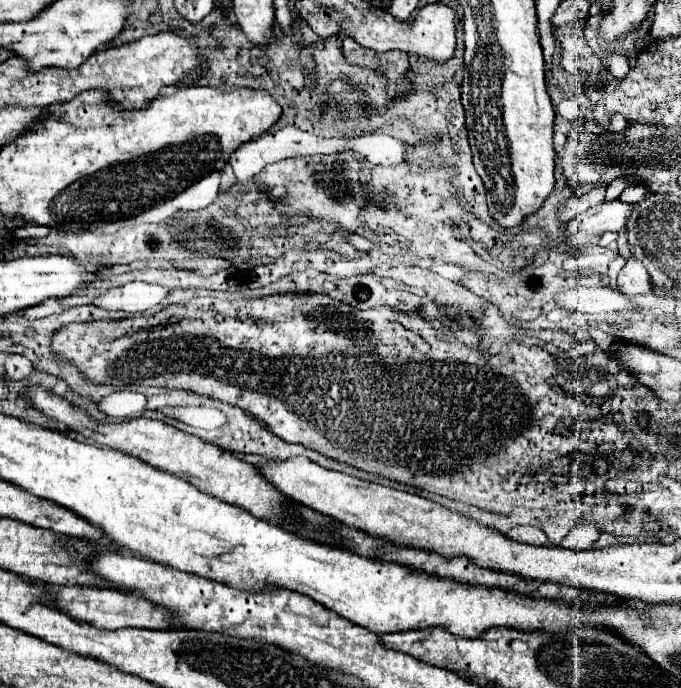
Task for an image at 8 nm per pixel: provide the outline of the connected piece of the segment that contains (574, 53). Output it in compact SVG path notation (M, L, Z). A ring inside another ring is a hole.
M574 22L554 30L562 44L562 60L574 60L578 56L590 54L590 46L584 38L584 22Z

